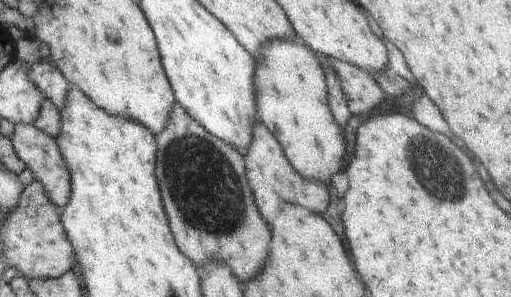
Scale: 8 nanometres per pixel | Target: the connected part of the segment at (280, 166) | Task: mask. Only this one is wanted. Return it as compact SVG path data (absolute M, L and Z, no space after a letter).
M256 122L253 125L252 144L245 152L250 185L254 185L254 197L258 197L258 205L262 205L262 213L266 213L270 221L280 213L284 203L302 206L307 210L312 209L314 213L322 213L328 207L330 199L327 185L321 181L303 178L290 165L281 142L262 122Z

